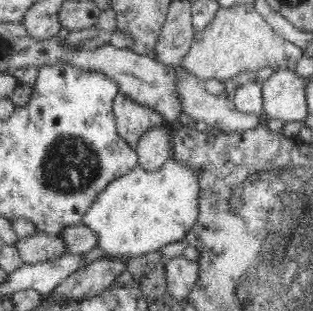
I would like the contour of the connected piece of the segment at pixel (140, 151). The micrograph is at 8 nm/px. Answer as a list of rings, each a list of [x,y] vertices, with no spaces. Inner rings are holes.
[[[171,126],[153,127],[141,135],[133,148],[140,166],[150,172],[159,169],[171,157]]]

